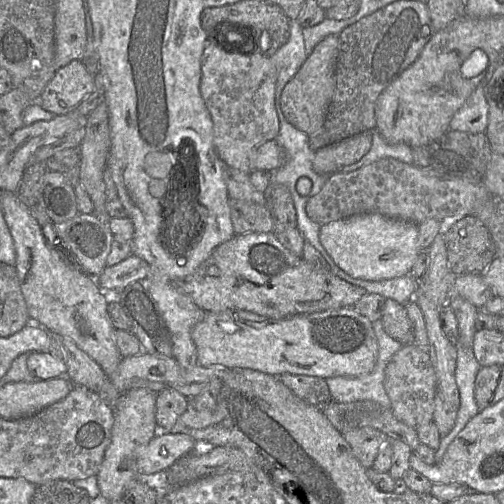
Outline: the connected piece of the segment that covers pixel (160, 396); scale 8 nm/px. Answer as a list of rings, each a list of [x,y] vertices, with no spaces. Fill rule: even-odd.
[[[173,388],[157,392],[155,401],[155,418],[157,427],[170,431],[178,418],[190,407],[190,400]]]

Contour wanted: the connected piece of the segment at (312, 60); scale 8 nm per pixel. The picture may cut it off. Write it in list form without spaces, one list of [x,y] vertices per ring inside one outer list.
[[[328,35],[307,56],[305,62],[286,83],[280,98],[286,120],[307,136],[317,134],[325,122],[335,88],[335,68],[338,56],[338,35]]]

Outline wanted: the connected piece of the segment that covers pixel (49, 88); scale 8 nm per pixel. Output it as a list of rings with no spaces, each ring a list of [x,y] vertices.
[[[72,60],[56,70],[34,104],[56,116],[64,115],[76,109],[93,91],[94,76],[81,60]]]

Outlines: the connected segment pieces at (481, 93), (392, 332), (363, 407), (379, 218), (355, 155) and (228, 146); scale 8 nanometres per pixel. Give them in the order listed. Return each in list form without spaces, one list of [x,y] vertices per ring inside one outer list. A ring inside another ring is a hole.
[[[481,81],[470,97],[450,121],[450,129],[466,133],[482,133],[488,125],[489,105],[486,101],[486,86]]]
[[[385,299],[381,321],[385,332],[402,345],[413,343],[413,328],[405,305],[393,299]]]
[[[372,400],[338,403],[330,401],[321,408],[333,427],[342,435],[357,428],[371,427],[387,435],[389,440],[400,440],[412,450],[420,444],[416,429],[398,420],[392,409]]]
[[[378,213],[358,214],[324,224],[319,238],[334,263],[353,278],[380,281],[409,274],[417,257],[418,224]]]
[[[364,131],[315,151],[313,169],[321,175],[331,175],[342,167],[360,160],[370,149],[372,131]]]
[[[205,40],[205,49],[201,68],[200,93],[212,118],[213,142],[220,160],[234,169],[250,174],[252,172],[250,166],[250,154],[252,151],[267,141],[275,140],[279,133],[279,119],[275,108],[275,90],[278,72],[270,57],[260,52],[240,50],[238,47],[236,47],[235,43],[231,43],[231,46],[223,46],[224,49],[220,48],[222,47],[220,47],[218,44],[209,43],[207,45],[207,40]]]

